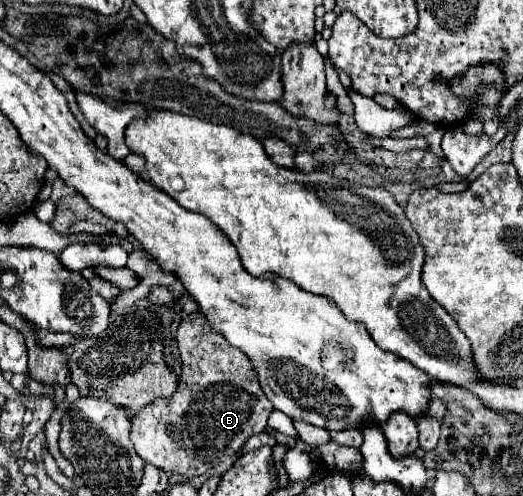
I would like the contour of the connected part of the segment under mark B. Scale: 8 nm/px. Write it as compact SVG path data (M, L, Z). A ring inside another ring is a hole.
M199 312L187 314L181 320L177 343L183 366L175 394L167 400L147 404L145 410L139 410L131 418L131 442L135 452L147 464L187 480L209 472L237 454L251 436L265 430L267 418L275 410L265 398L249 358L229 346L221 332L211 328L213 326L209 326L207 318Z

